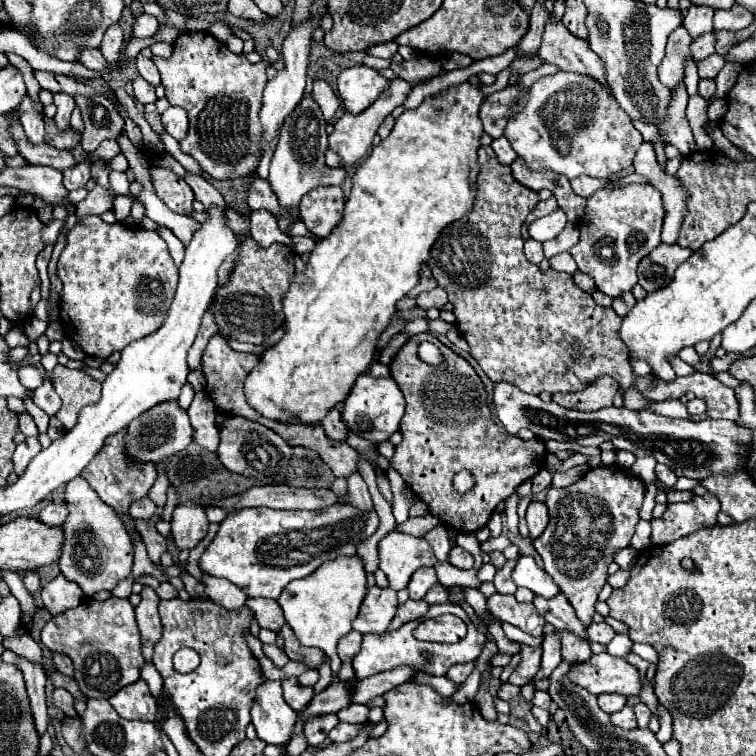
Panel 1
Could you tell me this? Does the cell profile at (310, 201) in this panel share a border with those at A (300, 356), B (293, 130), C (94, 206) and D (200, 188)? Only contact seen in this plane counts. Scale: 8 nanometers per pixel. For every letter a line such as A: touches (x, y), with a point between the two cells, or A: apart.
A: touches (337, 222)
B: touches (316, 188)
C: apart
D: apart

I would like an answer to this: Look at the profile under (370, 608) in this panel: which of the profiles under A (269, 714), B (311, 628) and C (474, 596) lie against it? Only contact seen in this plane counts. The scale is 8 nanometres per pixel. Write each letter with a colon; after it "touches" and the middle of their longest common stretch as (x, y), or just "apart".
A: apart
B: touches (359, 608)
C: apart

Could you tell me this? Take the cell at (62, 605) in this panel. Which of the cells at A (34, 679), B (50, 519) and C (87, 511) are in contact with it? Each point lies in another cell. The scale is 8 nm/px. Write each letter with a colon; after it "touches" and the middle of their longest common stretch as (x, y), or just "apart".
A: apart
B: apart
C: touches (75, 583)

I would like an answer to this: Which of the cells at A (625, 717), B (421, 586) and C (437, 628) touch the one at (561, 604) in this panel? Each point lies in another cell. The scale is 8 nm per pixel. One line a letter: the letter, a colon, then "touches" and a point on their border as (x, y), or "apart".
A: apart
B: apart
C: apart

